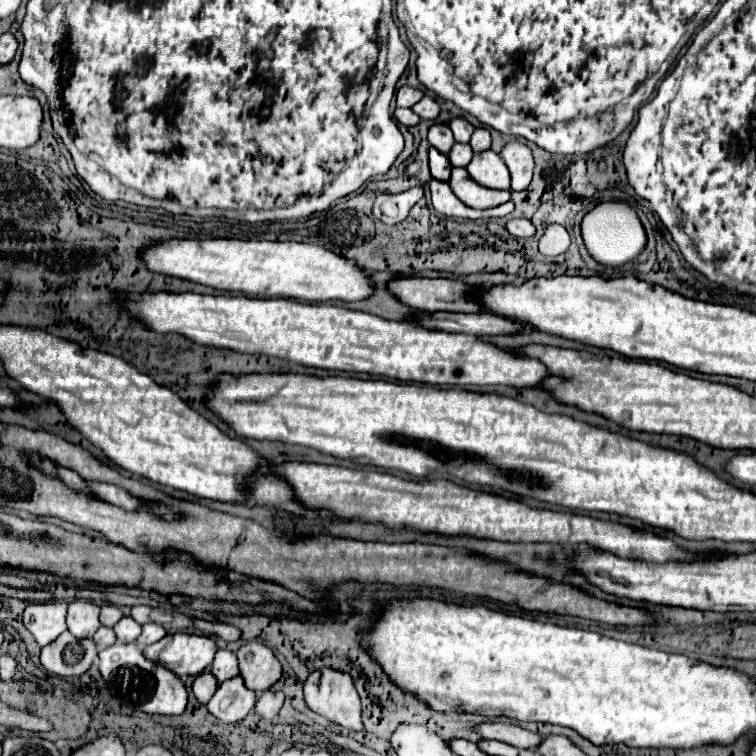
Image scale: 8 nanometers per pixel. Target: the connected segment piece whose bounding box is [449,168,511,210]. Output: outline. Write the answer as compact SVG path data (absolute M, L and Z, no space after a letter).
M453 168L449 186L463 204L467 204L469 208L477 208L477 210L495 208L511 198L511 192L507 192L507 190L491 190L491 188L483 188L483 186L475 184L469 178L465 168Z

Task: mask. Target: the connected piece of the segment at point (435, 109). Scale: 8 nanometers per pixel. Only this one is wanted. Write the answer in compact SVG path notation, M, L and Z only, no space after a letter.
M425 96L419 104L415 104L413 108L411 108L415 114L419 114L423 120L435 120L437 116L439 116L439 112L441 112L441 108L439 108L439 104L433 100L433 98L429 98L429 96Z

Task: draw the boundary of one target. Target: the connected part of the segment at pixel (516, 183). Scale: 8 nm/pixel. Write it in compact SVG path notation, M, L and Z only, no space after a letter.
M509 142L501 152L503 162L511 172L511 190L521 192L531 184L533 156L531 150L521 142Z

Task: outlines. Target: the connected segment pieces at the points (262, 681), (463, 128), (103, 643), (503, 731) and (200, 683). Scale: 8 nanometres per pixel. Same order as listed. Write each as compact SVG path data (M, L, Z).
M247 642L237 650L237 658L245 686L257 694L273 688L273 684L283 674L277 656L265 644Z
M453 118L453 120L449 122L449 126L451 126L451 132L453 132L455 140L461 142L461 144L467 144L467 142L471 140L473 130L475 130L465 118Z
M101 626L101 628L95 632L93 640L95 640L95 644L97 644L99 648L107 648L107 646L111 646L111 644L117 642L113 628L105 628L105 626Z
M495 722L495 724L483 724L479 728L479 732L487 738L487 740L499 740L505 744L511 744L519 750L535 750L541 744L541 736L527 732L519 726L513 726L509 722Z
M205 670L205 672L201 672L201 674L195 678L195 682L193 682L193 694L195 694L195 698L197 698L201 704L207 704L207 702L213 698L217 686L219 686L217 678L215 678L209 670Z

